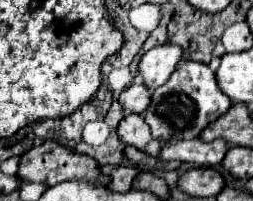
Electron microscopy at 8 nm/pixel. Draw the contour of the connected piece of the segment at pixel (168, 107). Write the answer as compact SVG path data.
M181 60L171 74L171 78L159 86L153 96L151 104L147 106L143 118L147 126L151 128L151 134L155 140L161 144L167 142L177 142L177 140L191 140L199 138L201 130L223 116L231 106L231 100L219 90L215 82L215 74L207 64L195 64L195 62L185 62Z

